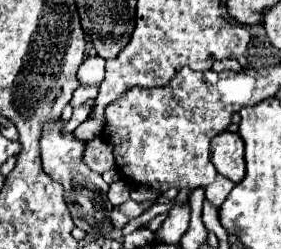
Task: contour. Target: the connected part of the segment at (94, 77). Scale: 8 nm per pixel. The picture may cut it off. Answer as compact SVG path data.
M87 57L79 69L79 83L85 85L99 85L105 75L105 59L97 57Z

